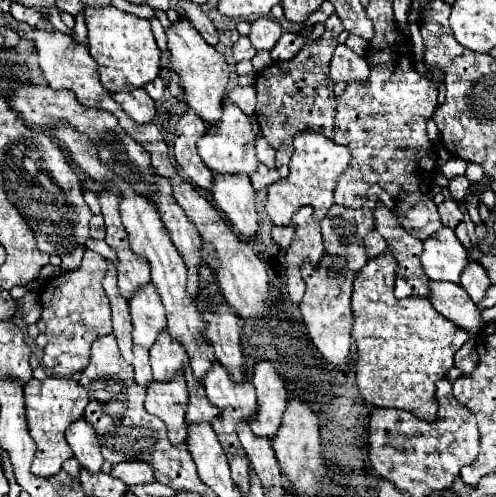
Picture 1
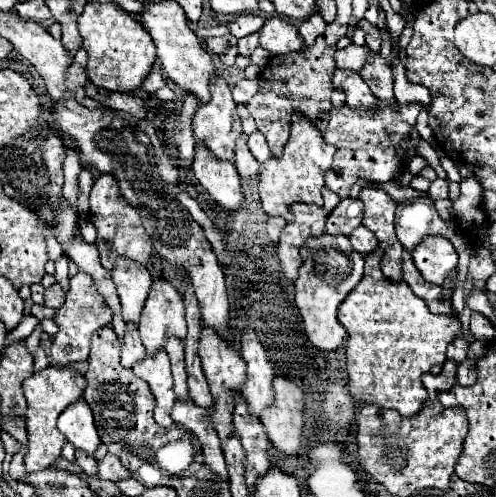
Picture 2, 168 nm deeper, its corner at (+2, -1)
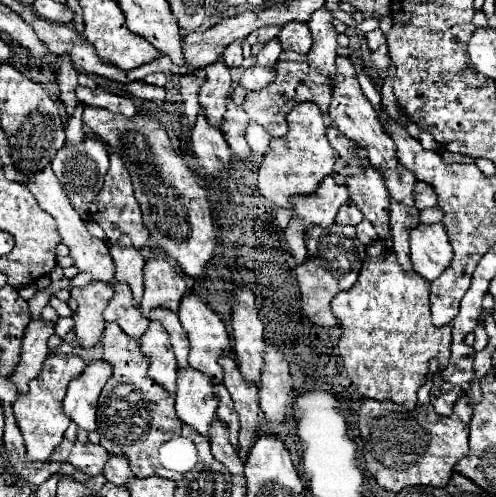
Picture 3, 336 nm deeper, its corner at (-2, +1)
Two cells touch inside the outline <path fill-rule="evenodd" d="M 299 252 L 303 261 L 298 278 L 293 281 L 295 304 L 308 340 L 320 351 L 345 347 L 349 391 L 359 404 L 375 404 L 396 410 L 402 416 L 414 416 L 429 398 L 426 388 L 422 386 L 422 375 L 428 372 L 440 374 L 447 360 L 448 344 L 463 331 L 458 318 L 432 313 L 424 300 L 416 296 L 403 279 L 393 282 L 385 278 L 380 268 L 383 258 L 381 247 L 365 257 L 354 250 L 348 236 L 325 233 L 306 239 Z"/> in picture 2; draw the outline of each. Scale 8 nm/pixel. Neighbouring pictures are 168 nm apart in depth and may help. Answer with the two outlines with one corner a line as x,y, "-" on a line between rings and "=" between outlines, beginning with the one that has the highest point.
327,233
306,239
299,252
303,261
293,284
305,334
317,350
334,351
344,346
348,337
338,322
338,306
362,280
365,256
354,250
348,236
=
381,247
365,257
362,280
338,306
338,322
343,330
348,331
344,347
349,391
359,404
375,404
384,409
396,410
402,416
412,417
429,398
426,388
422,386
422,375
428,372
440,374
447,360
448,344
463,329
457,317
432,313
424,300
416,296
403,279
393,282
385,278
380,268
381,258

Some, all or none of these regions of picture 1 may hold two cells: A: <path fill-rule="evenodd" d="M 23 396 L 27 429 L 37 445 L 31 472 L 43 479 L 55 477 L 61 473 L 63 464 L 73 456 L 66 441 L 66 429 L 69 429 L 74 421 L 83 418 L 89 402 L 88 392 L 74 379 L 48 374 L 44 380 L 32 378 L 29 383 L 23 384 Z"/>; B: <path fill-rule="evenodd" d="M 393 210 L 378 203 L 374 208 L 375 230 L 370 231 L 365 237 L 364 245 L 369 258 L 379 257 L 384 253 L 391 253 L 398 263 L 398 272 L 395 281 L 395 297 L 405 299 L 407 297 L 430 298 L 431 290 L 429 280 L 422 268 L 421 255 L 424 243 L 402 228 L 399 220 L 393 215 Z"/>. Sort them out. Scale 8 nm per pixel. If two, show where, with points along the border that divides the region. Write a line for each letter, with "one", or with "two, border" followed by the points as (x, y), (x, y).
A: one
B: two, border (375, 229), (385, 240), (391, 252)

